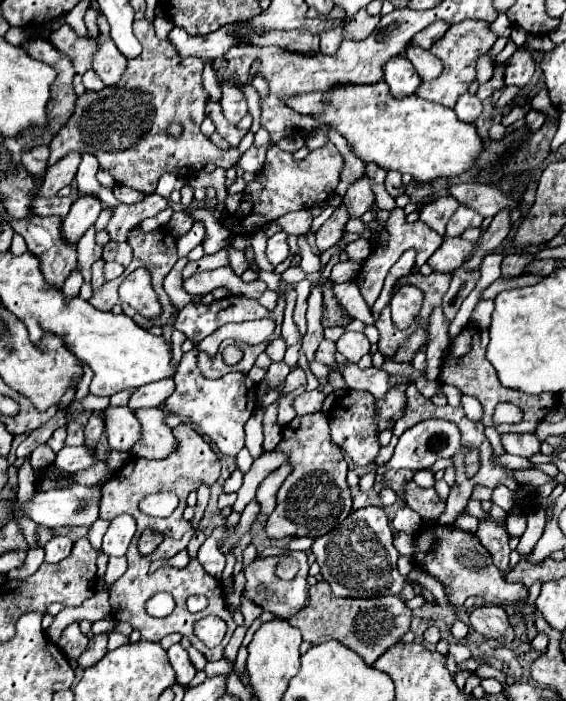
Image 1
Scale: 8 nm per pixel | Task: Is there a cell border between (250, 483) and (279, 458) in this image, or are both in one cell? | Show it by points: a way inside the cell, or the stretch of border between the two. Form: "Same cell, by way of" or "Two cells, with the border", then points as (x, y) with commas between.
Same cell, by way of (262, 466)

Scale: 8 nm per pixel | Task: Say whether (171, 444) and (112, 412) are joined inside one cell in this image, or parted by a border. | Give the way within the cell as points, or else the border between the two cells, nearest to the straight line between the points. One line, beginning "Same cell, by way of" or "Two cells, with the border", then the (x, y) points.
Two cells, with the border (132, 455), (132, 450), (134, 450), (136, 444), (140, 443), (140, 440), (142, 439), (141, 422), (139, 421), (137, 415), (135, 415), (135, 412)

